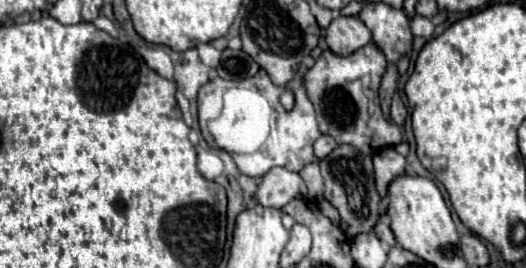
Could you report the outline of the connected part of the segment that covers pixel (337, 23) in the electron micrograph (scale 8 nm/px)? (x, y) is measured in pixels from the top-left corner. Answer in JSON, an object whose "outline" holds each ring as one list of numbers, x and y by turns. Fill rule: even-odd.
{"outline":[[337,16,329,26,325,40,339,56,349,56,371,42,371,32,357,16]]}

